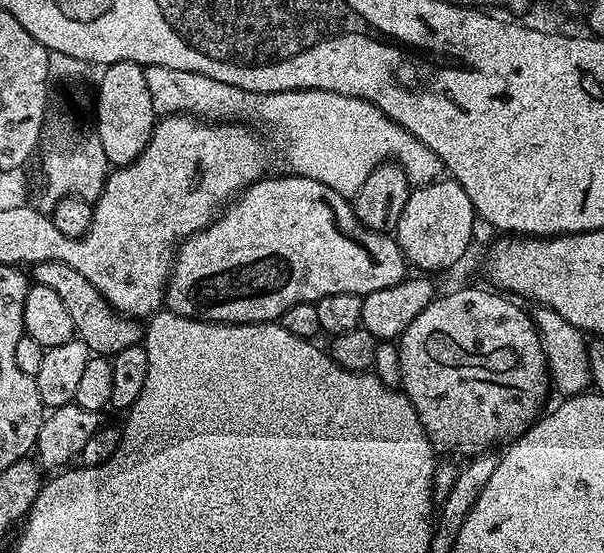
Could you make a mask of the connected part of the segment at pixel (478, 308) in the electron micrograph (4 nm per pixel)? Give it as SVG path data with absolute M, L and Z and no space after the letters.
M462 287L447 295L439 294L397 340L401 390L416 409L435 452L447 451L450 457L484 455L497 443L517 439L539 418L546 387L548 391L551 386L546 354L533 318L527 312L525 315L513 298L483 287Z

